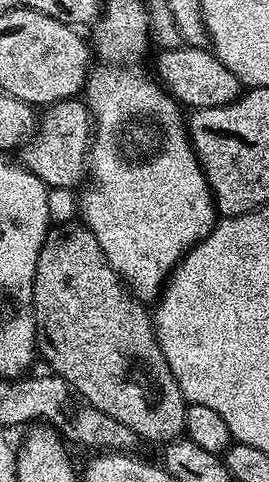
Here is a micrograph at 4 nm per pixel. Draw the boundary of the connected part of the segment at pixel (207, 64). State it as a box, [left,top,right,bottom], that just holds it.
[154,44,241,111]

